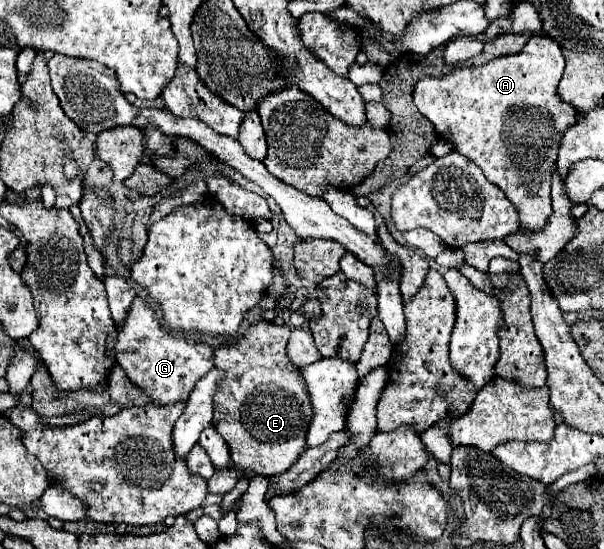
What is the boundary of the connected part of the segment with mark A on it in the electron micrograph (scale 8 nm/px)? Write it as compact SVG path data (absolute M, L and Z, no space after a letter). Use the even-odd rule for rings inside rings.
M533 35L521 53L499 57L481 67L461 67L443 77L425 77L417 82L413 91L413 103L435 125L439 137L453 141L461 155L483 169L485 177L517 207L521 227L531 233L541 231L551 217L551 177L557 151L565 131L577 121L577 111L557 97L563 69L565 61L559 45L545 35Z

